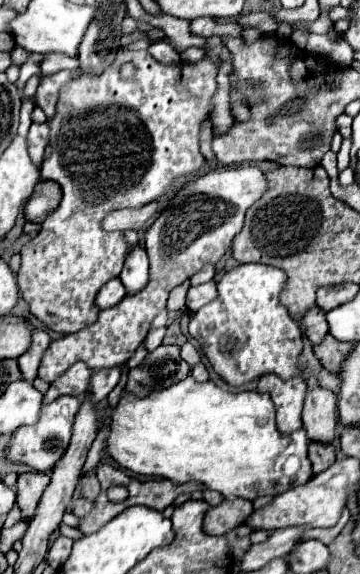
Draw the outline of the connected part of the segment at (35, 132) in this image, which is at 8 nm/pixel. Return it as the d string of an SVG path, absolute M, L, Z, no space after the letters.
M33 123L27 135L27 149L29 149L29 157L31 161L39 167L43 161L43 153L45 153L45 145L47 145L47 135L49 135L49 125L43 123Z

